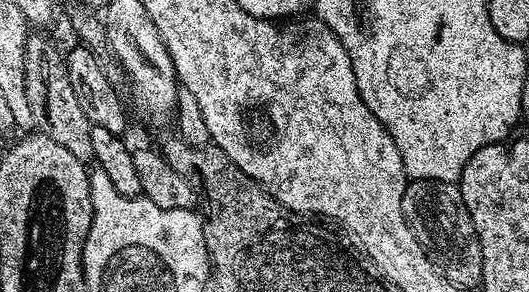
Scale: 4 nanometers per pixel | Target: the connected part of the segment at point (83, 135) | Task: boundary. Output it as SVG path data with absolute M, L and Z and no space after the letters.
M32 34L28 37L23 82L31 119L36 119L35 127L44 135L54 138L58 146L66 146L66 150L70 150L74 158L91 161L90 130L93 125L86 118L86 110L82 110L82 102L78 102L74 82L70 82L65 53L59 52L44 34Z

